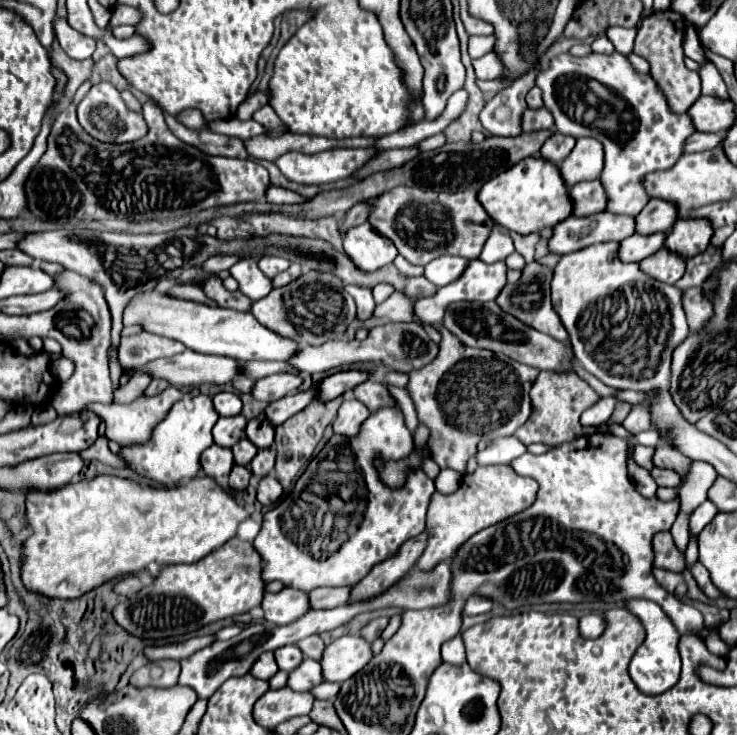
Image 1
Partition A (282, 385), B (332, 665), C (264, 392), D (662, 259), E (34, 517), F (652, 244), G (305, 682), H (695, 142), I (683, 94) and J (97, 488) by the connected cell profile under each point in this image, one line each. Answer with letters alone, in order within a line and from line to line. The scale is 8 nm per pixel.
A C
B
D
E J
F
G
H
I

